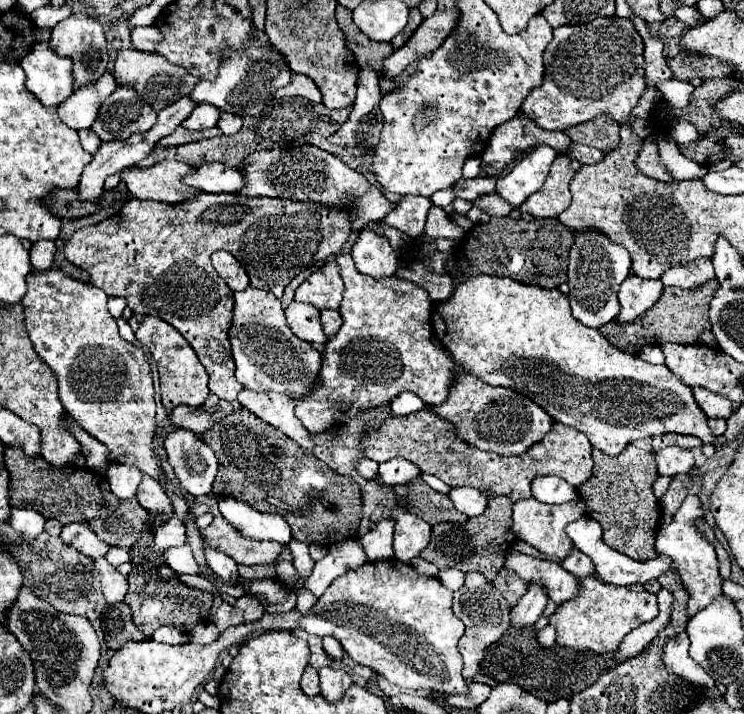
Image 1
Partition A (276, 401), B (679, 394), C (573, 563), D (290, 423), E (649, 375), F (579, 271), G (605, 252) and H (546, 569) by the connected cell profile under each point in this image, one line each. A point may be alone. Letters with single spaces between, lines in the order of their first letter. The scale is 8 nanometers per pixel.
A D
B E
C
F G
H

